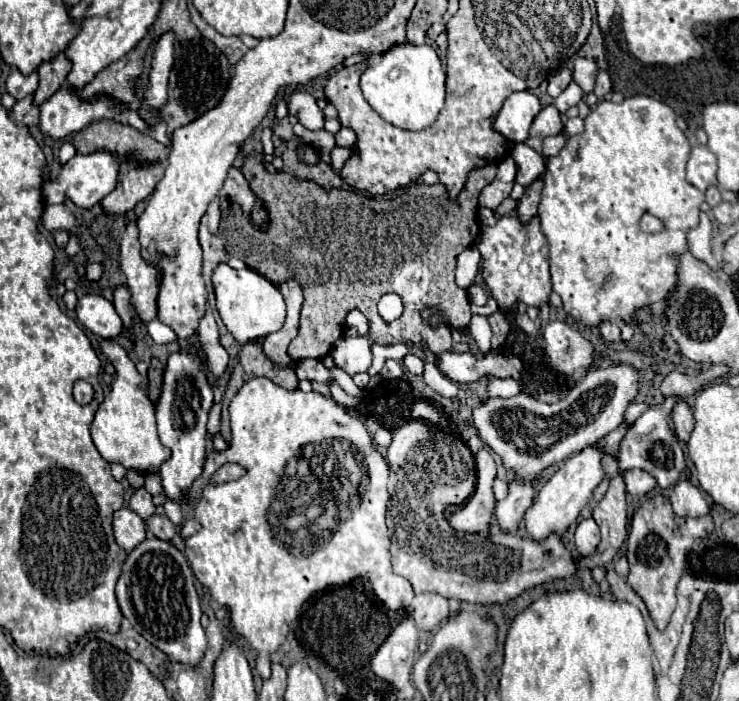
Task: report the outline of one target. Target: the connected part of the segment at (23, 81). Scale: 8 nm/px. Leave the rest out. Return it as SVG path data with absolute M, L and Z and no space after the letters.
M12 69L12 73L6 79L6 91L14 97L14 99L24 99L28 95L32 95L38 87L38 75L36 71L30 75L22 75L18 69Z

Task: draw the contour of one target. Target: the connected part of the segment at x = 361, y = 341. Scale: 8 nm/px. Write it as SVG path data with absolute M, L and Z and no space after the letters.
M344 335L336 341L338 353L338 367L344 369L348 375L367 372L372 363L370 353L370 339L366 337L350 337Z

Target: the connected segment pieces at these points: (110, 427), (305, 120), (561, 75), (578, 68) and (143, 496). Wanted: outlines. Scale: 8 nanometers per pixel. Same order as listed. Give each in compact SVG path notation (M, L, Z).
M100 339L100 349L102 355L114 365L116 379L110 395L100 403L90 425L92 441L100 455L110 463L122 463L126 469L136 469L140 473L160 473L160 463L168 459L170 449L158 439L154 403L148 399L148 381L136 371L134 363L116 341Z
M304 91L292 93L290 103L288 103L288 111L292 115L296 115L298 121L306 129L324 129L324 113L316 105L316 99L310 93L304 93Z
M560 69L548 81L548 95L550 97L558 97L570 85L570 81L572 81L572 71L570 69Z
M578 57L574 61L574 81L582 87L584 93L590 93L594 89L596 77L598 77L598 65L592 59Z
M140 487L140 489L136 489L134 493L132 493L132 497L130 497L130 509L132 511L136 511L142 519L148 519L152 513L154 513L154 503L152 503L152 495L144 489L144 487Z

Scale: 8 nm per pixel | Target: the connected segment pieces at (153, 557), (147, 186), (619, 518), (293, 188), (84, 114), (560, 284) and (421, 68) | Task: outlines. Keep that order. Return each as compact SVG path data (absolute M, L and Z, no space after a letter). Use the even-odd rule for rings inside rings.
M148 535L128 553L116 583L116 597L122 615L146 641L184 665L200 663L206 651L206 637L200 625L202 611L194 575L188 559L170 541Z
M122 161L118 171L118 185L112 193L108 193L100 205L106 213L122 215L130 209L134 209L140 201L150 197L150 193L156 189L158 181L164 177L164 165L146 165L146 167L134 167L132 161Z
M618 473L610 479L608 493L604 499L594 507L593 518L599 526L601 533L598 551L590 557L582 557L582 567L596 567L610 563L618 549L624 545L628 537L628 519L626 519L626 483L624 473Z
M262 153L260 155L250 155L242 167L242 173L246 175L246 181L250 183L250 189L252 193L262 201L262 207L266 209L268 213L268 227L262 231L262 229L256 229L252 219L244 215L242 207L236 205L234 201L222 201L220 209L222 209L222 219L220 219L220 227L218 227L218 233L222 235L224 239L224 245L226 245L226 251L228 255L236 257L236 259L242 259L250 269L258 271L260 275L264 275L268 281L272 281L274 285L282 283L284 279L296 279L298 275L298 283L302 285L302 291L304 291L304 303L302 303L302 315L300 315L300 329L298 329L298 335L292 339L290 347L288 347L288 353L292 357L292 361L300 361L300 359L306 359L306 357L314 357L314 359L320 359L320 357L326 357L332 343L338 339L338 329L344 329L346 325L346 315L352 311L352 309L360 309L368 321L370 321L370 337L374 343L378 345L396 345L396 343L412 343L414 347L422 347L422 341L428 345L428 327L426 323L420 319L420 309L424 309L426 305L438 305L442 311L444 311L444 317L448 319L448 325L454 327L454 329L464 329L468 327L470 323L470 301L468 301L468 293L460 287L456 287L454 283L454 267L456 267L456 255L460 251L464 251L466 247L470 247L480 231L480 225L478 225L478 219L476 219L476 211L478 211L478 195L482 191L482 187L486 183L490 183L496 176L498 167L496 165L486 165L482 169L476 169L476 171L470 171L468 175L468 181L466 181L466 187L464 191L460 193L460 199L454 203L448 199L448 193L446 193L446 187L442 183L436 183L436 185L426 185L422 181L416 181L412 185L408 185L408 191L402 191L402 195L394 197L394 199L374 199L372 197L366 197L366 195L360 195L360 193L354 193L354 191L340 191L340 189L326 189L314 181L308 181L308 179L300 179L296 177L294 173L286 173L286 171L276 171L276 173L270 173L262 167ZM384 293L398 293L402 303L404 303L404 313L392 321L392 323L386 323L382 321L382 317L378 315L376 311L376 303L378 299L384 295Z
M62 87L60 91L56 91L48 101L44 101L44 103L40 105L40 123L38 123L38 127L40 127L40 131L42 131L44 135L50 135L52 139L64 139L64 137L68 137L68 135L72 135L72 133L76 133L76 131L82 131L86 125L90 125L92 121L98 121L98 119L124 121L124 123L132 125L132 127L138 129L138 131L150 133L158 143L166 145L166 147L172 145L172 139L170 139L168 133L166 133L166 123L164 123L162 119L160 119L160 123L156 123L156 127L154 127L152 131L148 131L148 127L144 127L144 121L136 115L136 109L116 111L116 105L114 105L112 99L108 99L108 97L96 99L96 103L84 103L84 101L80 101L80 97L78 97L74 91L70 91L70 89L66 89L66 87Z
M636 95L636 97L624 99L622 103L612 103L612 101L596 103L596 107L586 117L586 131L582 135L568 137L564 149L556 157L546 159L546 175L544 175L544 187L542 187L542 201L538 205L538 219L540 219L540 229L550 245L552 291L556 291L562 297L564 311L568 315L572 315L578 323L584 323L588 327L598 327L604 319L610 319L610 321L622 319L622 321L630 323L632 313L636 309L654 305L656 301L664 301L666 295L674 289L674 285L678 281L678 265L680 265L680 261L676 261L676 259L688 251L688 231L698 225L700 203L704 201L704 193L684 179L688 155L690 155L690 143L688 143L686 135L678 129L676 121L674 121L674 111L662 101L656 101L646 95ZM644 213L658 217L664 223L664 229L660 233L644 233L640 229L640 217Z
M400 43L386 51L378 61L370 63L360 77L360 87L370 107L382 119L404 131L422 131L436 121L438 113L444 107L444 83L446 73L436 51L428 45L414 47L410 43Z

